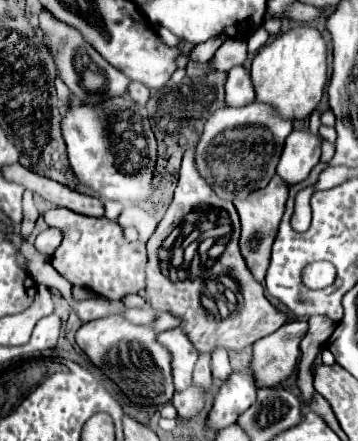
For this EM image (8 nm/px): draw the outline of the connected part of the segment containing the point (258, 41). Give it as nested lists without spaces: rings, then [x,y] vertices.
[[[260,27],[260,29],[256,29],[248,39],[246,39],[246,43],[248,43],[248,51],[250,53],[258,53],[266,43],[268,43],[268,33],[266,33],[266,29],[264,27]]]

